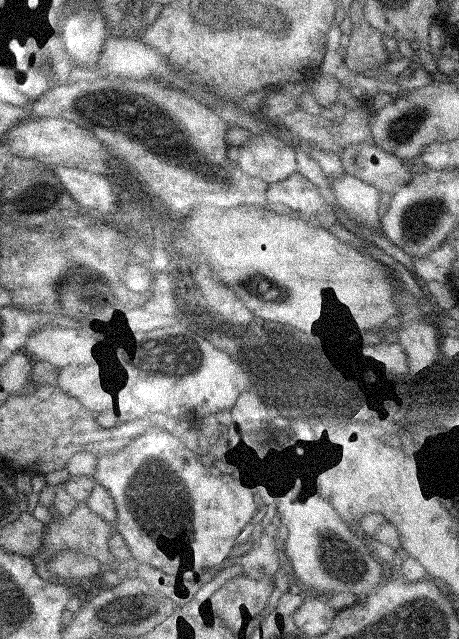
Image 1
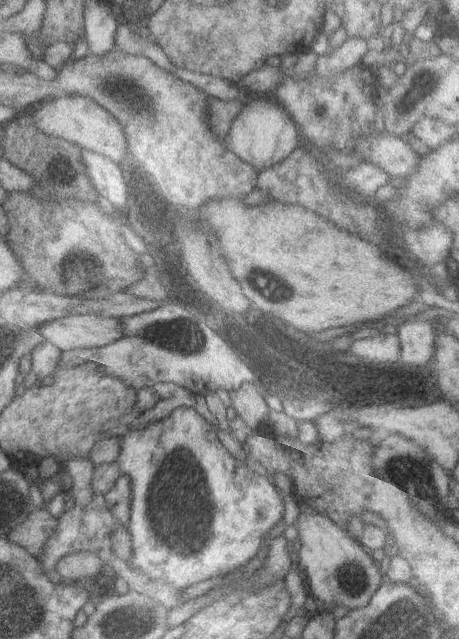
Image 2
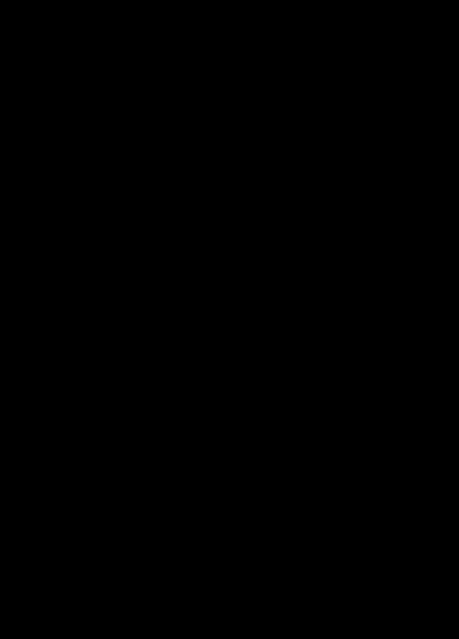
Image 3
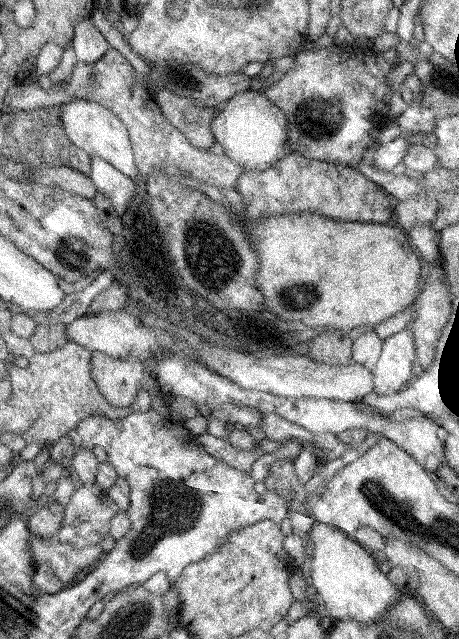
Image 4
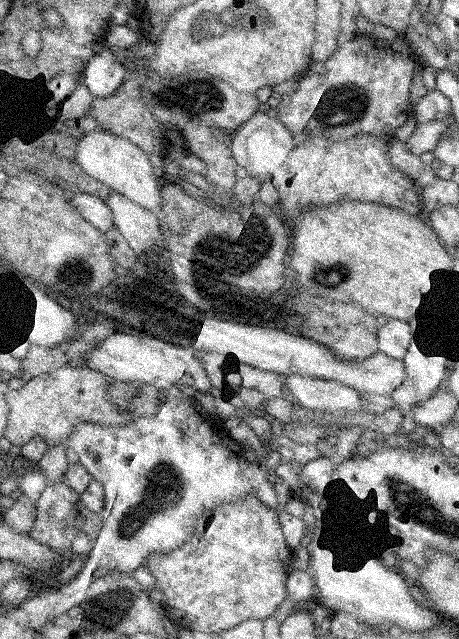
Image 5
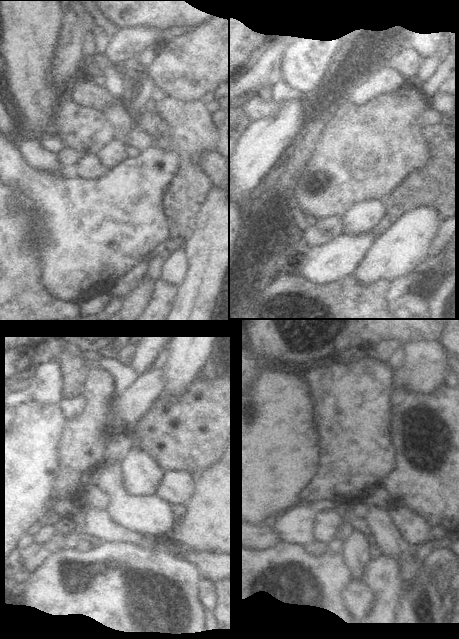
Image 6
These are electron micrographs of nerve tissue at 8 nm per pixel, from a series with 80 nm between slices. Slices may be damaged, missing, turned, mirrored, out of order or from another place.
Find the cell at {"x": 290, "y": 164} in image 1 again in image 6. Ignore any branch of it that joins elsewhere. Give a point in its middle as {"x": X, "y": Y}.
{"x": 424, "y": 366}

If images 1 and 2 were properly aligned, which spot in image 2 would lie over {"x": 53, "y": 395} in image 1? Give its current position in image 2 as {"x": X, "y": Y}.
{"x": 91, "y": 381}

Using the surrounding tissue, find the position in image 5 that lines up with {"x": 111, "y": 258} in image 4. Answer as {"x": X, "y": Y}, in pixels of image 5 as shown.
{"x": 120, "y": 287}

